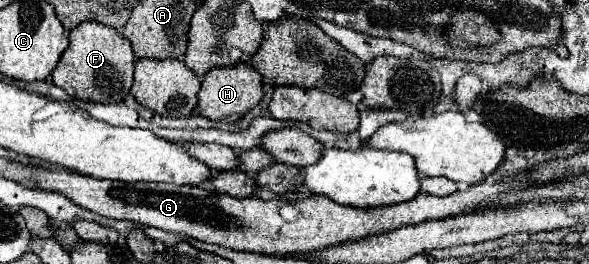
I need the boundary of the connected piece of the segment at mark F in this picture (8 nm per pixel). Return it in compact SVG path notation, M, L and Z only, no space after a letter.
M84 21L70 31L70 45L64 51L58 67L52 73L52 83L64 89L70 97L86 103L122 103L132 87L136 55L116 29L94 21Z

